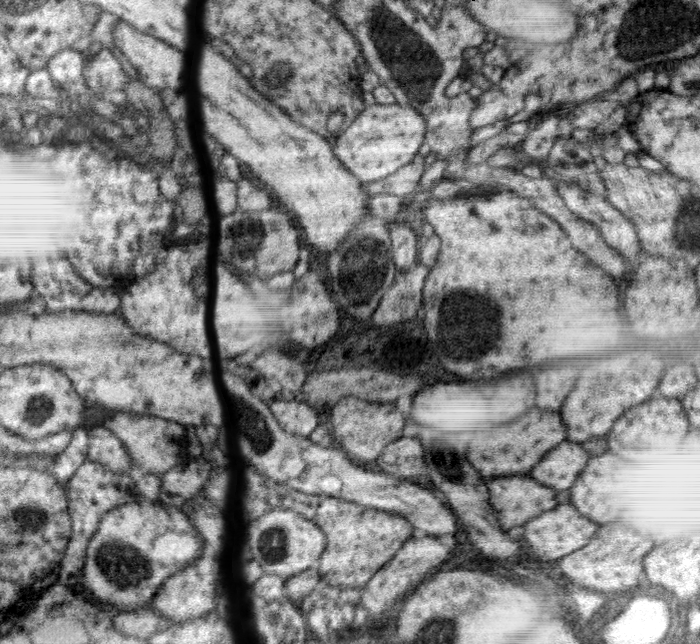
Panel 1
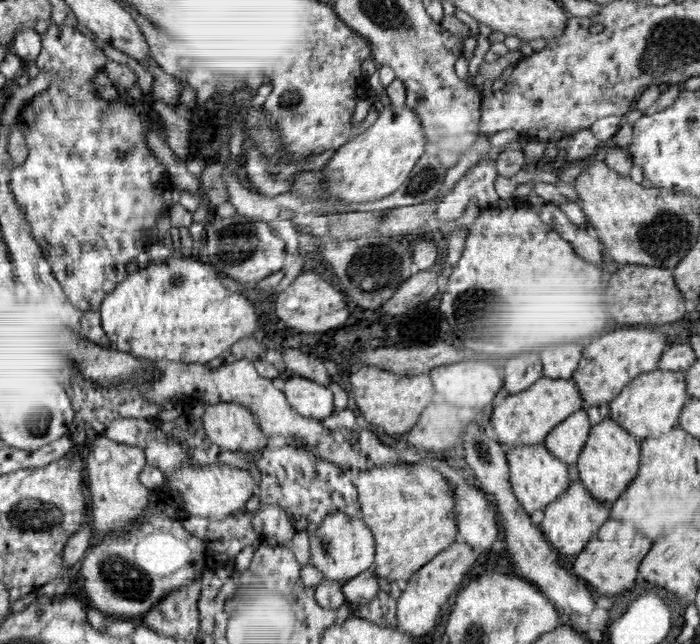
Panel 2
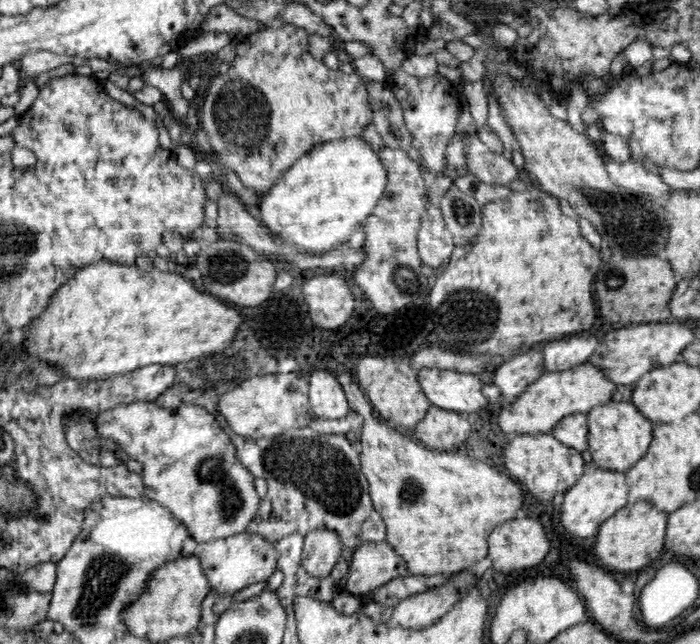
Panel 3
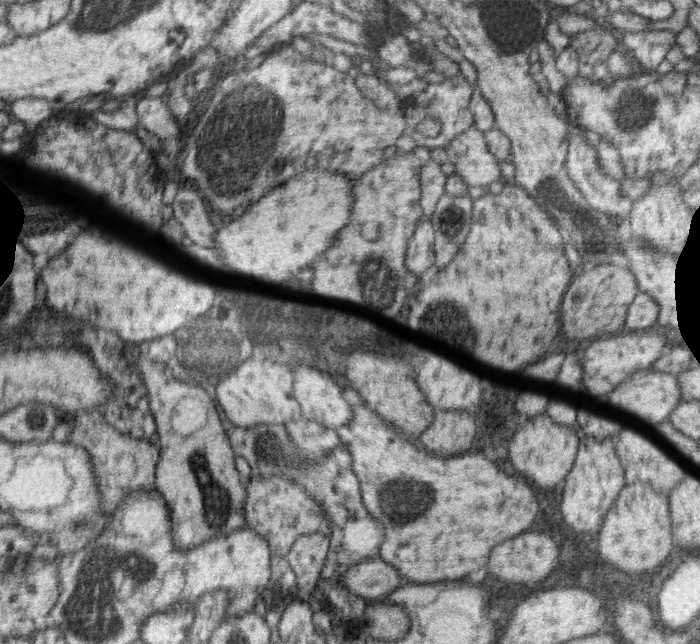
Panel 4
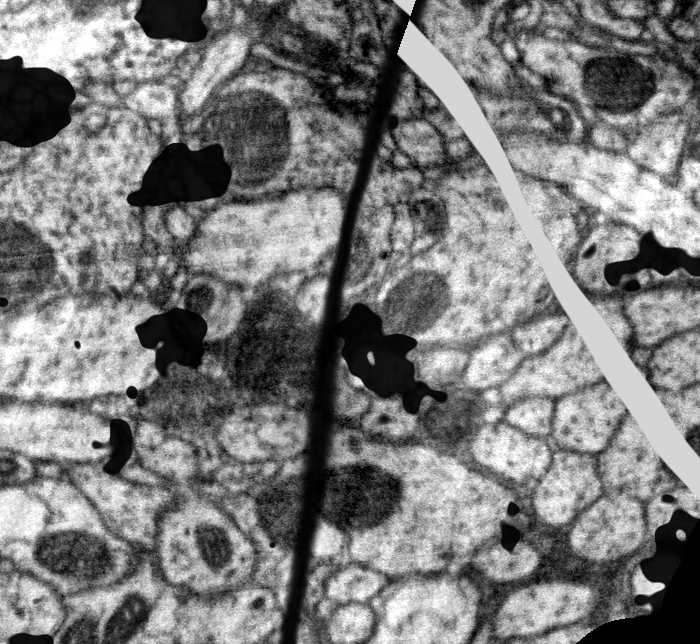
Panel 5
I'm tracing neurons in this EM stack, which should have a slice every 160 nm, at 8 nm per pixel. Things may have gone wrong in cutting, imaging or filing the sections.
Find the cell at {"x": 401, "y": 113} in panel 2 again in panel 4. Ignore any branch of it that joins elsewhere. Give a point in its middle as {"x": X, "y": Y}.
{"x": 276, "y": 239}

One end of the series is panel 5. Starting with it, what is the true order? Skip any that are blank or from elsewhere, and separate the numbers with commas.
5, 4, 3, 2, 1

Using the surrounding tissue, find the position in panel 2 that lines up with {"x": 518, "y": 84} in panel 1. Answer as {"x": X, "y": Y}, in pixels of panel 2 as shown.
{"x": 534, "y": 86}

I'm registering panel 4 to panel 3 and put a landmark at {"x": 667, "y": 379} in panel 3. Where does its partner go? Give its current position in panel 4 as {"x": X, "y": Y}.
{"x": 631, "y": 397}

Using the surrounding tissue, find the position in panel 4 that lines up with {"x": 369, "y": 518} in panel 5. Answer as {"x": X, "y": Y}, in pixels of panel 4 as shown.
{"x": 410, "y": 522}

